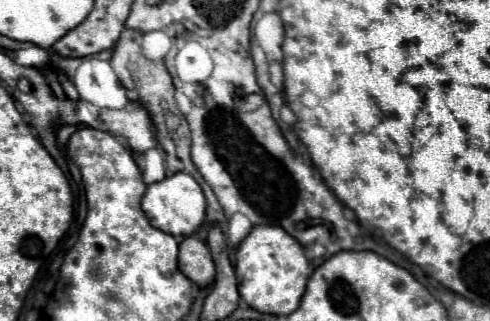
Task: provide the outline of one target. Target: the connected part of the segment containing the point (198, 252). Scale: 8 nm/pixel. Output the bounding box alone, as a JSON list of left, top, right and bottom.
[178,236,216,288]

